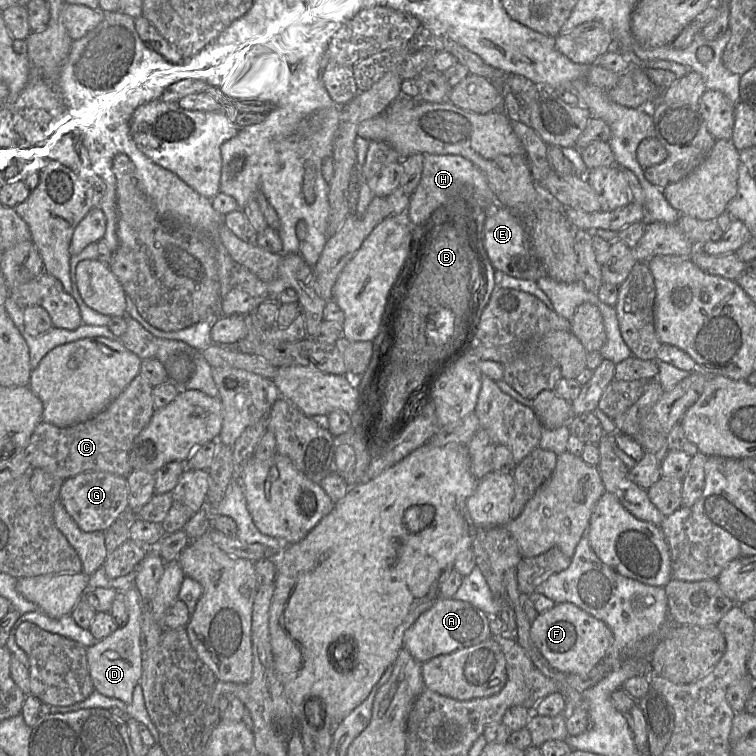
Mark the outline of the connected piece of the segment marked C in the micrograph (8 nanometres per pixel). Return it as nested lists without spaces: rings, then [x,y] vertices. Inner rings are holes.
[[[137,375],[104,411],[85,422],[60,428],[41,421],[35,427],[24,452],[31,469],[41,468],[63,480],[84,472],[105,472],[127,478],[133,471],[130,462],[133,441],[153,415],[152,387],[142,375]]]

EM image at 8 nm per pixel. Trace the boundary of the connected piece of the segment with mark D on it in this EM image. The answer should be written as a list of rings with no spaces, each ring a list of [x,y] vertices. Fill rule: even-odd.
[[[134,585],[123,592],[125,594],[124,603],[128,612],[127,623],[109,636],[88,647],[87,662],[94,690],[104,696],[119,699],[129,704],[132,701],[133,690],[142,673],[140,616],[144,609],[144,603]]]

